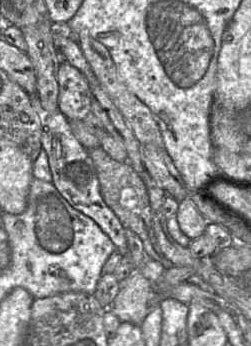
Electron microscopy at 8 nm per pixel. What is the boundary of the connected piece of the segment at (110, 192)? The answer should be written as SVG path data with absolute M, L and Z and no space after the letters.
M102 147L87 149L96 169L101 195L105 203L119 218L125 229L130 229L142 240L146 254L160 262L165 269L174 264L161 251L152 226L151 206L146 186L128 161L118 162L112 159Z

